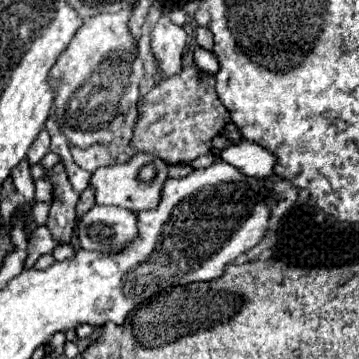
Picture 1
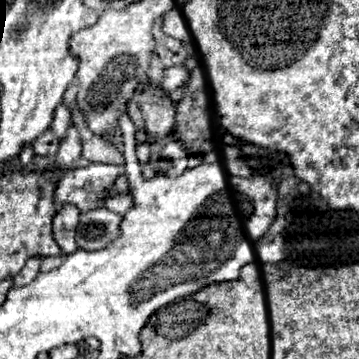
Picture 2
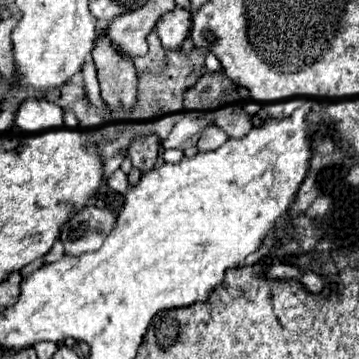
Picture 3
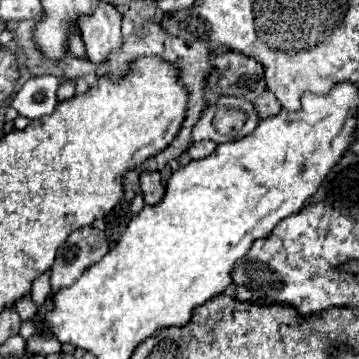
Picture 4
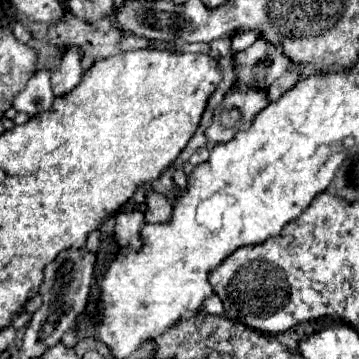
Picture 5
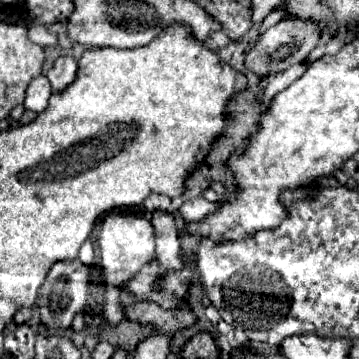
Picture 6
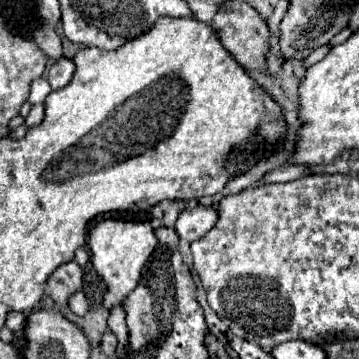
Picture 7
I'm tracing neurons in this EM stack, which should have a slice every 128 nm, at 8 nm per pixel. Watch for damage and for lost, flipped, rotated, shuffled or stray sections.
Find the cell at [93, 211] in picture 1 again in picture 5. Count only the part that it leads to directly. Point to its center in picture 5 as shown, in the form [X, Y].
[66, 287]

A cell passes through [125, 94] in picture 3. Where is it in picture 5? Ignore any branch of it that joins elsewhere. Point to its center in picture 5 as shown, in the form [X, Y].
[92, 3]

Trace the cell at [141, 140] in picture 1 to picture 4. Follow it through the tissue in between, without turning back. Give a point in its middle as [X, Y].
[234, 75]

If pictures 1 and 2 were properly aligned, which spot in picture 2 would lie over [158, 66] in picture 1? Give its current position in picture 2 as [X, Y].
[170, 63]

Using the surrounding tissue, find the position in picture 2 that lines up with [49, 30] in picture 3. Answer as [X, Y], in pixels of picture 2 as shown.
[54, 18]

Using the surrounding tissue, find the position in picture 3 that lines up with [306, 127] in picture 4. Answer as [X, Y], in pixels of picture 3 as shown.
[305, 112]

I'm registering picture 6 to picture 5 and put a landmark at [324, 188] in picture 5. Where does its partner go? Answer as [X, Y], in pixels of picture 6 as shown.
[324, 188]

